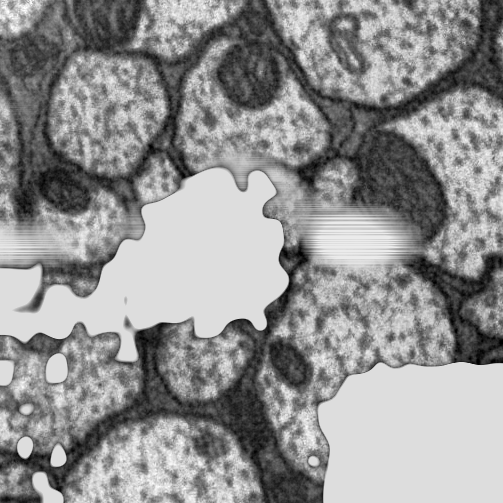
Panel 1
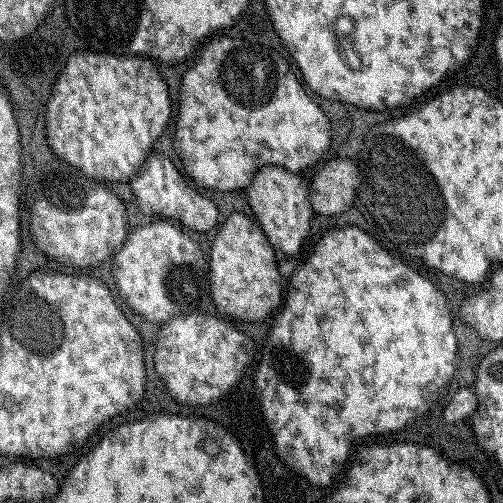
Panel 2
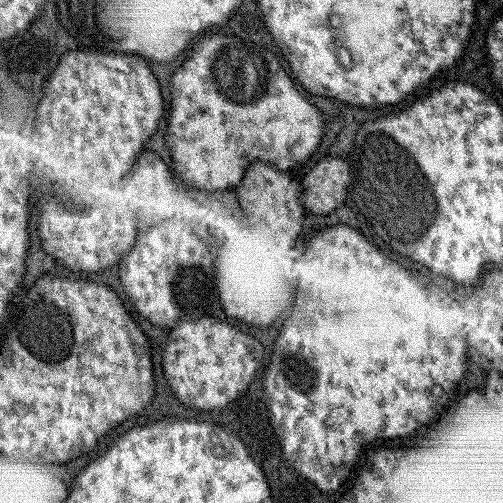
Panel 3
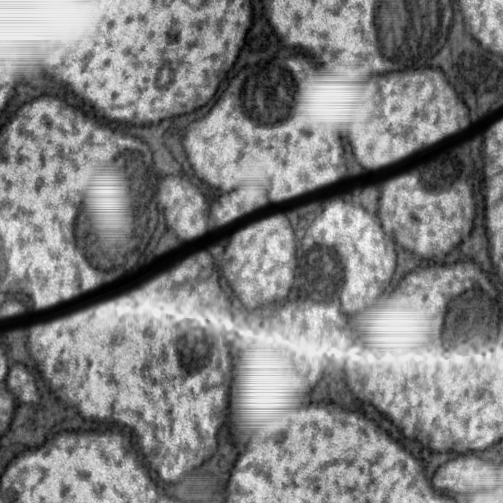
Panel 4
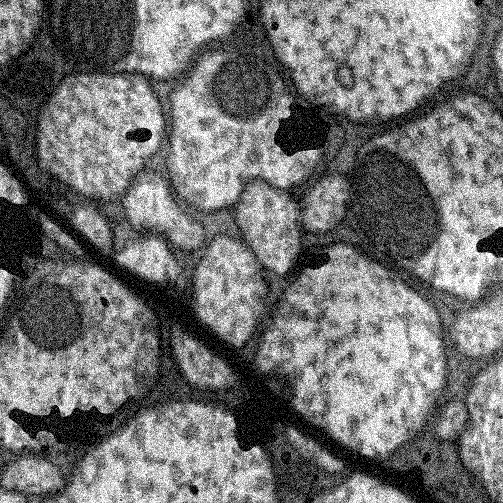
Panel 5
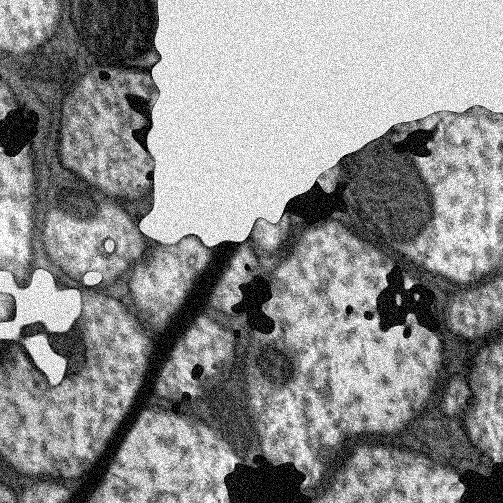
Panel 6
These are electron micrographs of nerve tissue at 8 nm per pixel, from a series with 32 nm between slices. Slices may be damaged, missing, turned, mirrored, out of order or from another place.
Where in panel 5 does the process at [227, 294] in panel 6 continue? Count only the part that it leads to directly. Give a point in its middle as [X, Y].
[230, 301]

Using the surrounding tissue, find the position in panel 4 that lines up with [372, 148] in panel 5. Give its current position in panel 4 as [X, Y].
[137, 151]

